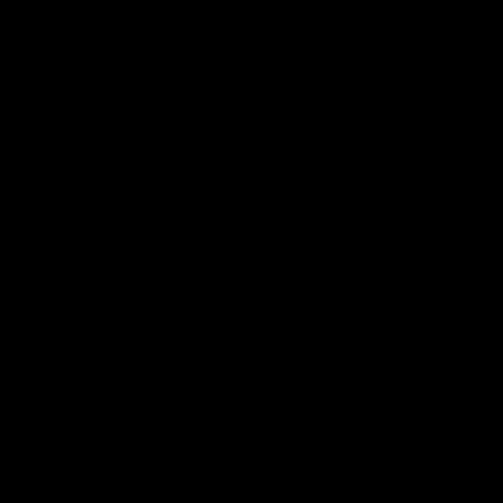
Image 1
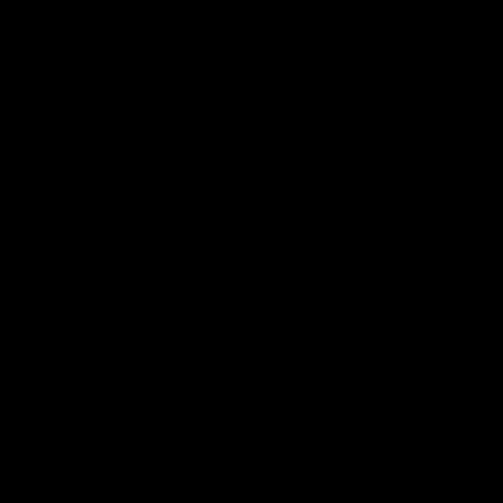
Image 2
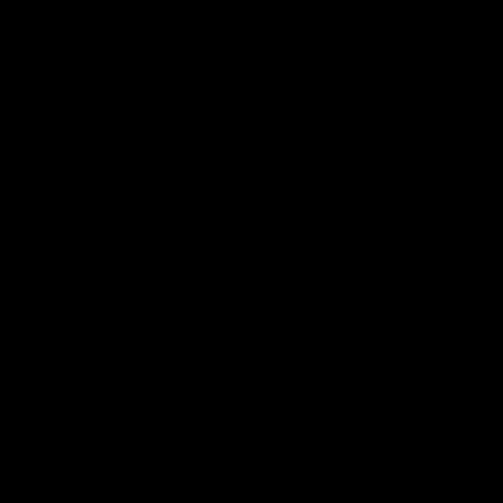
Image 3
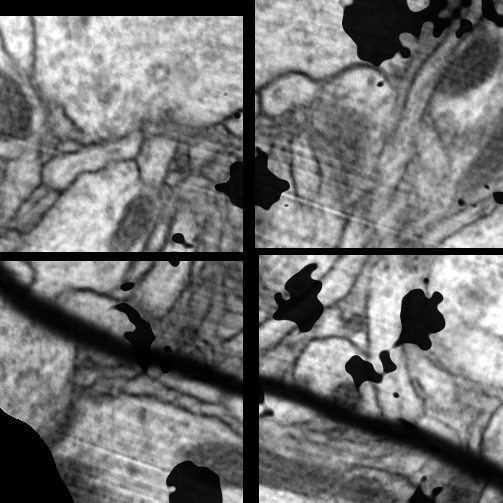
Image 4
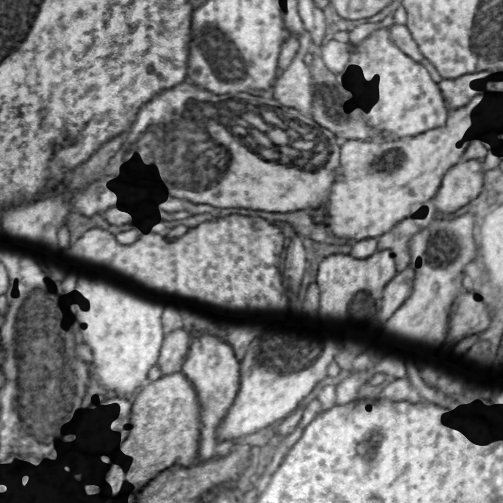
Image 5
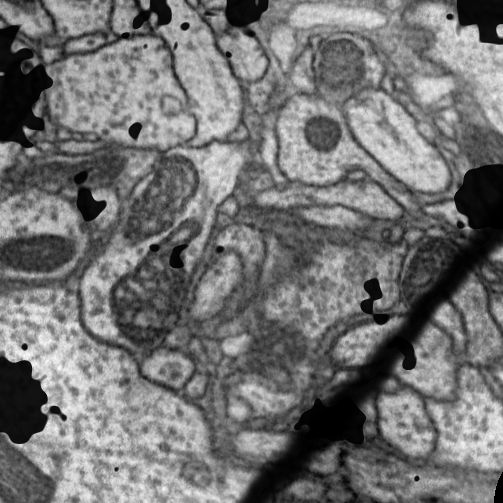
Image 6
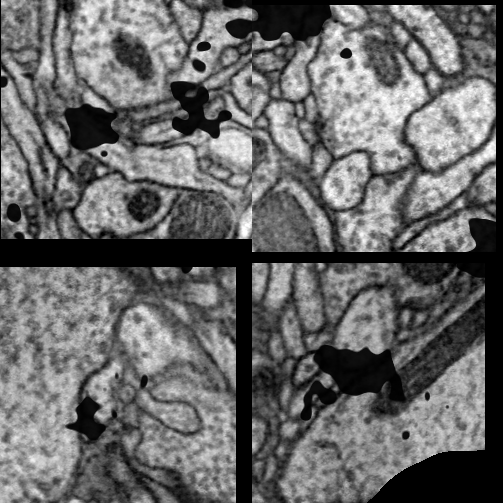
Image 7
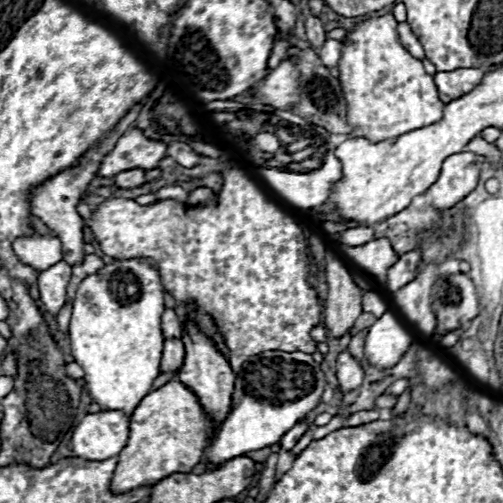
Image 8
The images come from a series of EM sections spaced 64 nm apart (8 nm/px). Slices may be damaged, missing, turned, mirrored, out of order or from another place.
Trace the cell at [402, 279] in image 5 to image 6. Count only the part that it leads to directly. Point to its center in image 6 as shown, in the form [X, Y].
[302, 75]

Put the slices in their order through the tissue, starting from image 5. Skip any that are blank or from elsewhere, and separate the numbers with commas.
5, 8, 6, 4, 7

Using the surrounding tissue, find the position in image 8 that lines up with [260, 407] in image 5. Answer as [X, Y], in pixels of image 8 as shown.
[257, 427]

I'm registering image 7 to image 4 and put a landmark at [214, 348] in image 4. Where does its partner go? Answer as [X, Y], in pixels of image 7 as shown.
[266, 301]

